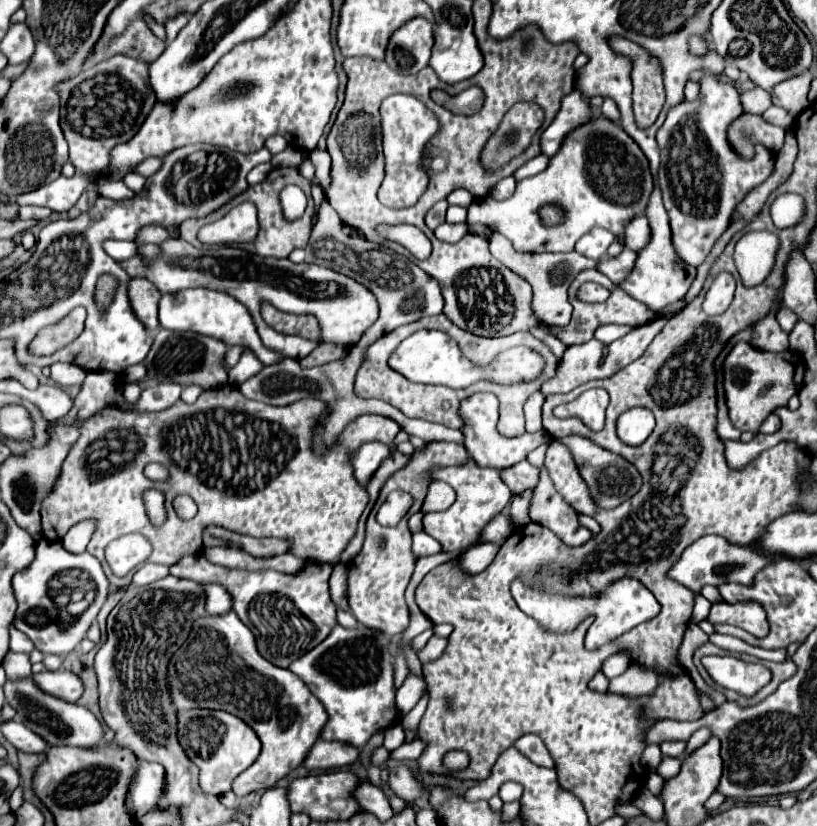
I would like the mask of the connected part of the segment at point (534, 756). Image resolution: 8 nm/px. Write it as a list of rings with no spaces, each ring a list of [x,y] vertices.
[[[524,735],[520,737],[514,747],[518,747],[518,751],[522,751],[530,761],[534,761],[536,765],[542,767],[554,767],[554,761],[546,749],[546,745],[540,741],[538,735]]]

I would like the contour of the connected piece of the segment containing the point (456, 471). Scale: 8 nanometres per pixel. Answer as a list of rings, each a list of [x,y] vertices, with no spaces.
[[[472,459],[462,467],[436,467],[432,469],[430,478],[432,481],[444,481],[456,491],[456,501],[450,509],[440,513],[426,513],[426,517],[422,519],[424,531],[442,545],[442,551],[456,551],[460,547],[472,545],[478,539],[484,525],[494,515],[498,515],[512,497],[510,489],[502,483],[498,469],[480,467]]]

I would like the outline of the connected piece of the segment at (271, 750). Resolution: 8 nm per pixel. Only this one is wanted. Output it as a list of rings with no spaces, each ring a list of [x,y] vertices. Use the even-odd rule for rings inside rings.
[[[232,611],[222,617],[206,615],[194,623],[190,649],[182,649],[170,659],[166,681],[176,711],[222,709],[240,717],[256,731],[262,741],[262,751],[260,757],[234,779],[232,791],[238,797],[270,789],[278,779],[288,775],[288,771],[296,769],[328,719],[324,707],[294,673],[272,665],[258,653],[252,631],[242,625]]]

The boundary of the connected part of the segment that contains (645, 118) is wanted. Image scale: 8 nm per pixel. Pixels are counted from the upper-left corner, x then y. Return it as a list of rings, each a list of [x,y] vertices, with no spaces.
[[[612,37],[610,45],[618,55],[628,55],[632,59],[632,77],[634,77],[634,115],[636,123],[642,129],[648,129],[658,119],[664,105],[664,77],[662,65],[646,49],[624,37]]]

